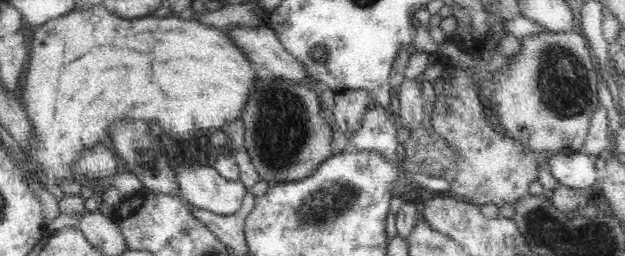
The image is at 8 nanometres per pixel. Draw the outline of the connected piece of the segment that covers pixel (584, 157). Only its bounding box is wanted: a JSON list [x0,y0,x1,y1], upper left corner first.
[550,152,597,190]

